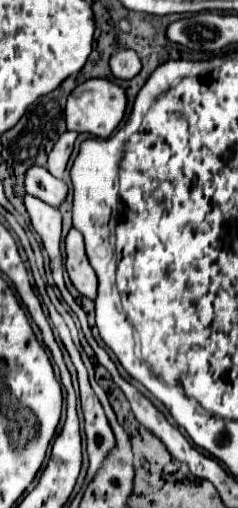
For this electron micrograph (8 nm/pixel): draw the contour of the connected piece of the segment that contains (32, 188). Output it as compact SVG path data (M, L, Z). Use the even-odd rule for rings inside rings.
M34 165L34 167L26 169L24 191L26 191L28 195L34 195L34 197L46 201L46 203L52 205L52 207L58 207L58 205L64 201L68 187L64 185L62 179L52 177L46 167Z

